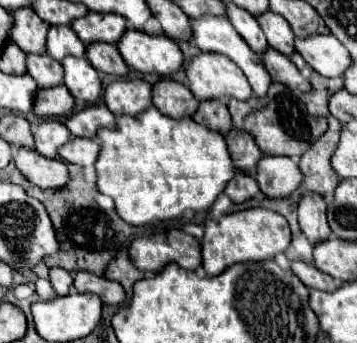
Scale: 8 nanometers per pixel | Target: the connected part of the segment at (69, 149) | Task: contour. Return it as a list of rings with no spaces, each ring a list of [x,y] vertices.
[[[73,137],[69,139],[63,149],[59,149],[59,157],[67,163],[77,163],[83,167],[91,167],[99,155],[99,145],[95,139],[85,139],[85,137]]]

